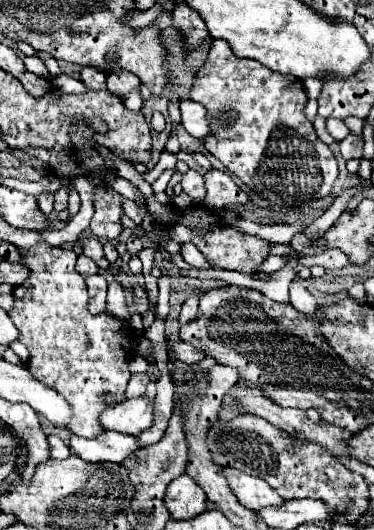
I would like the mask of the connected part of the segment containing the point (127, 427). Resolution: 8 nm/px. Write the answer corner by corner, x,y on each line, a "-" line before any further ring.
141,396
133,400
125,400
121,402
121,406
111,406
109,410
101,412
101,426
105,426
105,430
137,436
139,432
151,426
153,404
155,402
149,402

